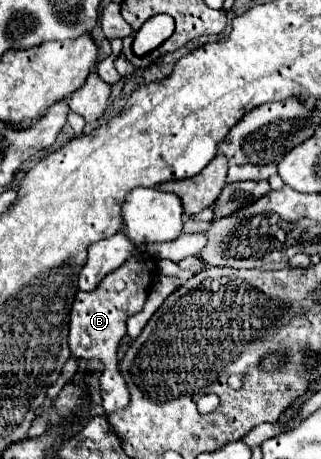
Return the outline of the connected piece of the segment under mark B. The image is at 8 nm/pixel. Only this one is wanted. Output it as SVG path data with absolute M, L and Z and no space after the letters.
M146 253L132 255L118 271L112 271L106 275L106 279L100 283L100 287L92 293L78 291L72 313L70 313L70 333L68 333L68 345L70 351L80 359L100 359L104 363L104 373L100 377L100 393L102 393L102 407L106 413L124 409L130 401L128 387L118 371L118 359L116 349L122 337L126 335L126 319L138 311L142 311L146 297L150 293L150 285L154 281L156 261L148 257Z

